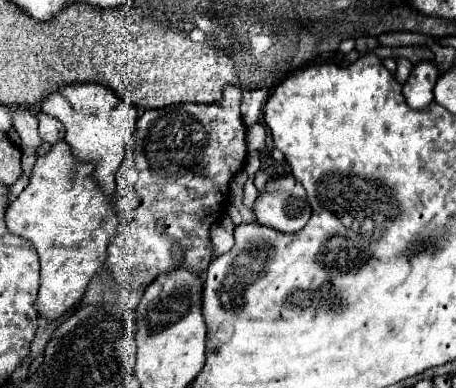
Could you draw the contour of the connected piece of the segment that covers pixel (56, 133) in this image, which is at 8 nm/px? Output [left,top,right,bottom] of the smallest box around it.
[39,113,65,145]

